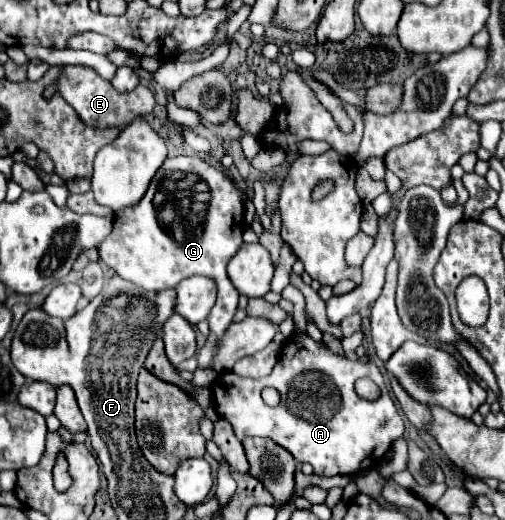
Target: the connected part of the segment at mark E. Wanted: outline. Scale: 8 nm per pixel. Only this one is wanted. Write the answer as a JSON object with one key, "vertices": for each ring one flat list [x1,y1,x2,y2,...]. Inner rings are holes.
{"vertices":[[66,65,60,77,60,83,56,83,58,93,74,107,74,111,78,113,78,117,92,127,126,127,134,117,138,115,150,115,156,101,154,101,154,93,144,87,138,85,132,93,118,93,110,81,102,79,92,67,84,67,84,65]]}

